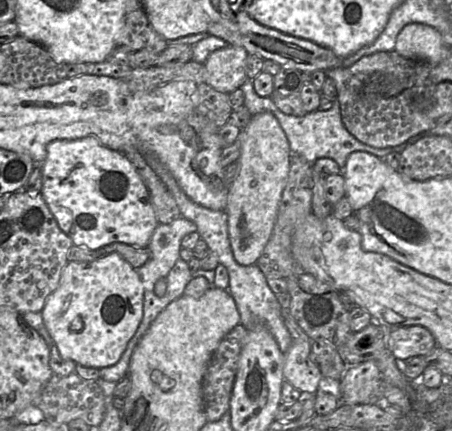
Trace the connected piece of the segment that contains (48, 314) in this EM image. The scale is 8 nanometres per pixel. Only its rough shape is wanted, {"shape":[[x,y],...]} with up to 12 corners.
{"shape":[[113,252],[68,262],[41,315],[63,358],[100,369],[142,320]]}

